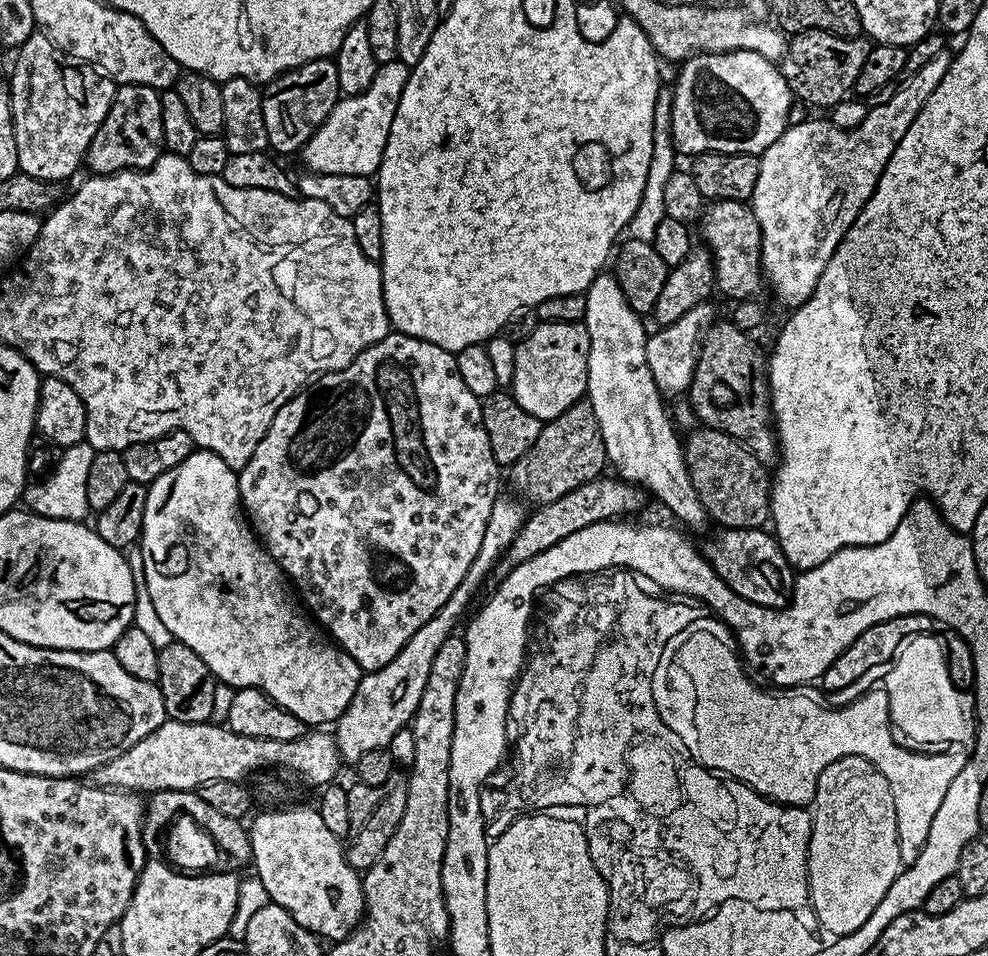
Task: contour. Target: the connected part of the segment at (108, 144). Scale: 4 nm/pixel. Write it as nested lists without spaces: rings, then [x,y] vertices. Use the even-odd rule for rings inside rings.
[[[122,84],[116,89],[102,126],[98,126],[98,134],[90,142],[86,168],[97,176],[148,168],[161,156],[163,148],[160,92],[141,84]]]

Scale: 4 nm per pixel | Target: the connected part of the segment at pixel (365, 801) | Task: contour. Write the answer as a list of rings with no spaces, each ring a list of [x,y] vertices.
[[[394,774],[386,778],[382,786],[366,786],[359,782],[353,785],[348,788],[350,830],[346,837],[344,857],[352,868],[366,870],[374,866],[378,858],[382,858],[382,850],[386,850],[386,842],[390,842],[394,830],[398,830],[398,822],[402,822],[402,810],[406,810],[408,777],[404,774]]]

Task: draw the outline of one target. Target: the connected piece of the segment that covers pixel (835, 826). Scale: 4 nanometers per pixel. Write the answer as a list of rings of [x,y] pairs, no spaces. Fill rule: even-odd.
[[[844,756],[835,760],[822,770],[810,805],[812,837],[808,847],[808,896],[821,929],[827,935],[829,932],[832,938],[858,930],[858,926],[874,914],[874,906],[882,902],[886,890],[890,890],[890,882],[894,882],[902,871],[894,794],[890,794],[890,782],[886,782],[883,771],[872,764],[875,763],[866,756]]]

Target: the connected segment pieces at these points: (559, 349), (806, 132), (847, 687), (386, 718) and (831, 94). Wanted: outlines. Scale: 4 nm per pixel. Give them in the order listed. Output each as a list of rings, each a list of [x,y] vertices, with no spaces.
[[[537,323],[534,334],[516,344],[512,397],[526,414],[534,414],[541,422],[558,418],[587,393],[589,358],[590,334],[584,323]]]
[[[948,50],[934,54],[934,58],[930,58],[930,62],[926,62],[926,66],[922,66],[922,70],[918,70],[918,74],[907,77],[899,85],[897,93],[894,94],[894,98],[890,102],[883,103],[882,106],[869,107],[866,118],[862,118],[862,122],[858,122],[858,126],[839,128],[834,126],[831,119],[828,118],[824,118],[824,120],[804,120],[801,124],[792,122],[785,128],[784,133],[778,138],[778,142],[774,142],[766,151],[760,153],[758,186],[754,186],[754,194],[750,201],[754,210],[754,218],[758,218],[758,226],[762,230],[762,250],[758,254],[760,257],[760,271],[764,273],[767,287],[769,289],[772,287],[773,294],[785,304],[785,309],[791,310],[805,304],[810,298],[814,286],[818,286],[818,278],[822,278],[822,270],[826,270],[826,262],[830,262],[830,254],[834,254],[834,250],[838,250],[838,242],[842,242],[846,230],[850,230],[854,218],[858,218],[862,206],[866,206],[866,202],[874,194],[874,190],[878,186],[878,178],[886,170],[886,162],[890,162],[890,154],[894,154],[898,142],[902,142],[902,134],[906,134],[906,130],[910,130],[910,122],[914,122],[914,118],[918,118],[918,110],[922,110],[926,98],[930,98],[930,94],[934,94],[934,90],[938,87],[938,82],[942,82],[942,78],[946,78],[946,70],[951,66],[952,58],[953,53]]]
[[[899,616],[870,626],[862,634],[858,634],[858,638],[854,638],[852,645],[820,677],[818,687],[824,691],[823,699],[832,706],[849,704],[851,700],[856,700],[862,695],[861,689],[856,687],[863,682],[864,676],[870,675],[875,668],[883,669],[900,651],[904,641],[912,636],[931,633],[932,627],[934,627],[933,621],[926,616]]]
[[[497,498],[494,502],[490,518],[486,522],[486,534],[482,534],[482,546],[478,546],[478,558],[470,562],[470,570],[466,570],[466,578],[458,582],[458,590],[450,594],[450,598],[436,611],[434,618],[430,618],[430,622],[426,622],[422,630],[415,632],[406,642],[406,646],[402,646],[402,650],[398,650],[398,654],[390,658],[390,662],[386,662],[386,666],[361,675],[358,690],[354,690],[354,698],[350,698],[350,706],[346,706],[346,710],[334,724],[336,745],[345,765],[355,766],[362,754],[387,748],[390,738],[394,738],[398,730],[411,725],[412,716],[418,710],[418,698],[422,698],[426,677],[430,674],[430,662],[434,662],[434,654],[438,654],[442,642],[446,642],[446,638],[457,631],[456,623],[459,622],[460,615],[471,606],[476,591],[483,586],[484,575],[499,565],[505,550],[510,542],[514,542],[518,530],[524,525],[525,505],[515,499],[504,499]]]
[[[806,30],[795,33],[789,39],[788,49],[779,60],[778,67],[799,103],[801,100],[804,104],[830,110],[855,89],[858,70],[862,70],[862,62],[866,62],[869,47],[869,41],[864,38],[835,36],[822,30]]]

